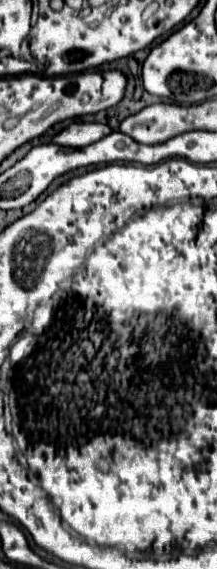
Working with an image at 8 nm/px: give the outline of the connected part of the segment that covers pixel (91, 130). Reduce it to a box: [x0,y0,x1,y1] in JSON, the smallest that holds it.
[52,123,112,147]

